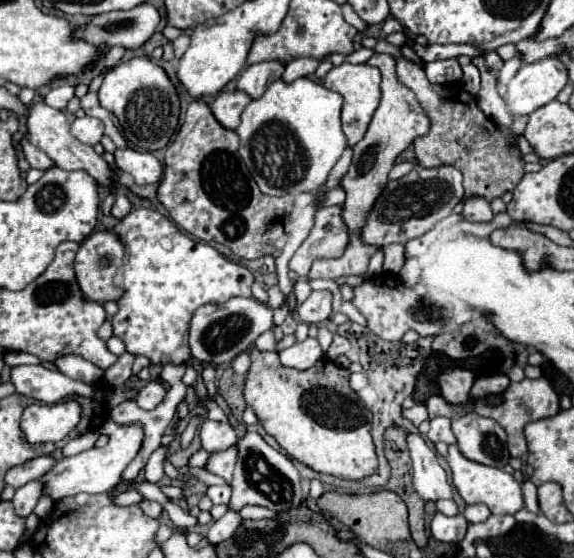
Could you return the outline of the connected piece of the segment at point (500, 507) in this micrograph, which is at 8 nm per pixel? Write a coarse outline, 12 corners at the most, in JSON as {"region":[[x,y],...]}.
{"region":[[455,445],[447,455],[467,505],[493,515],[523,507],[521,483],[503,469],[469,461]]}

